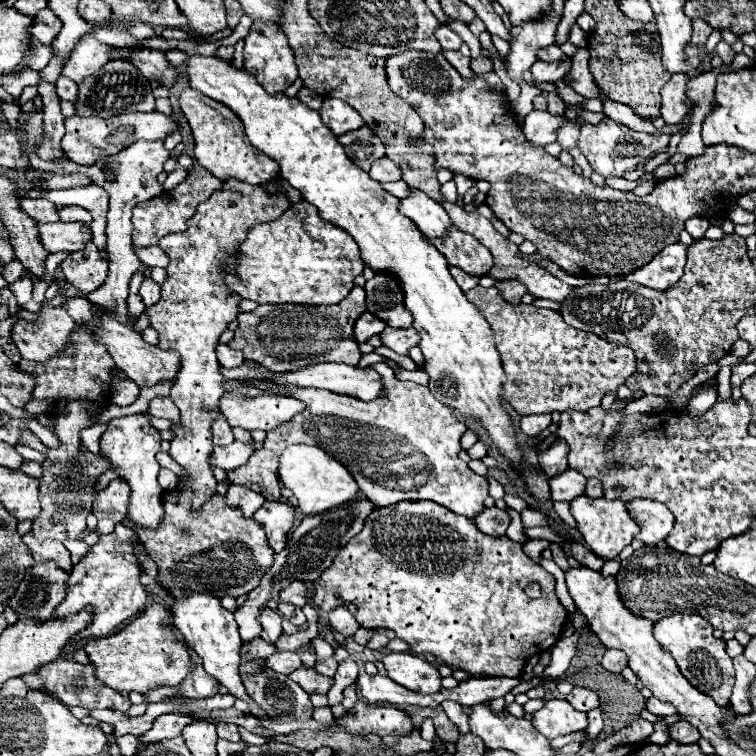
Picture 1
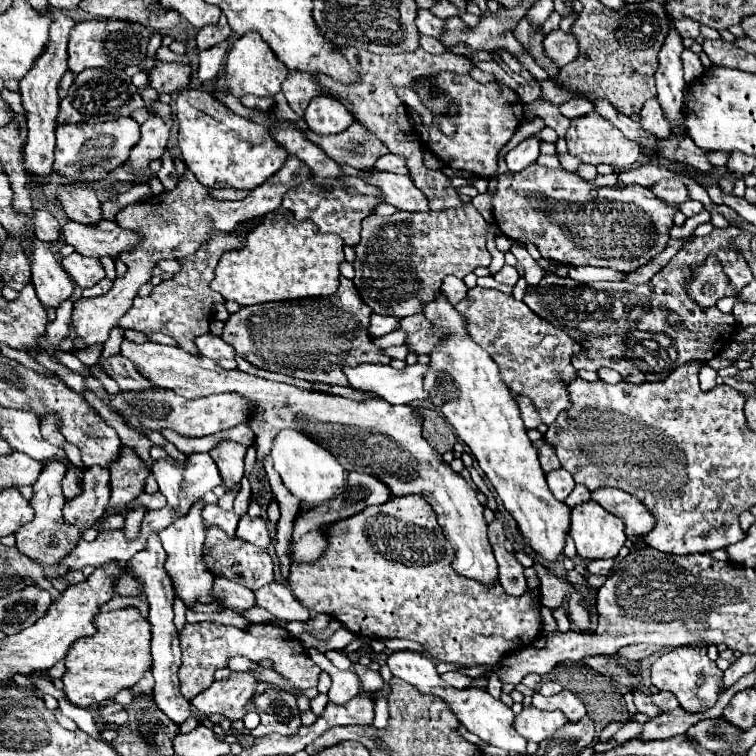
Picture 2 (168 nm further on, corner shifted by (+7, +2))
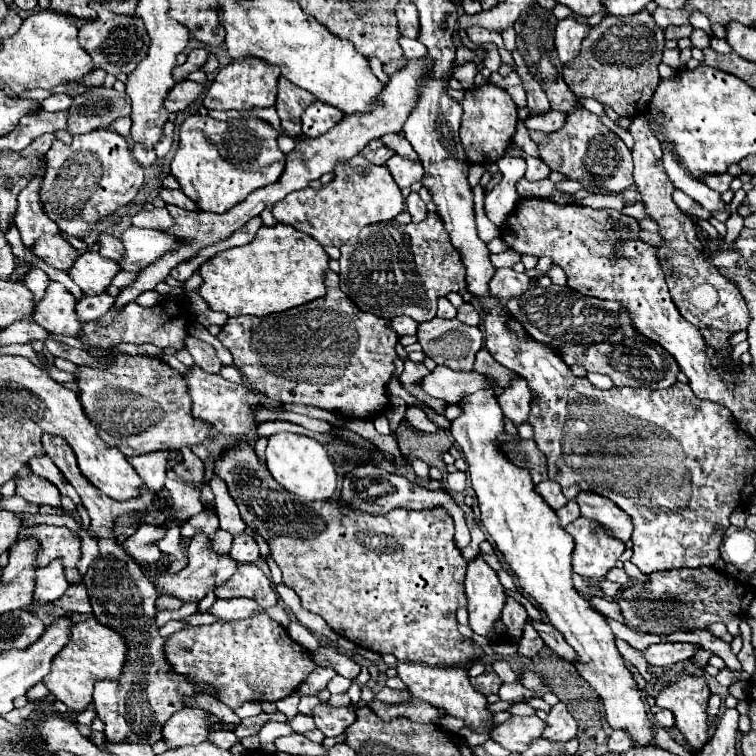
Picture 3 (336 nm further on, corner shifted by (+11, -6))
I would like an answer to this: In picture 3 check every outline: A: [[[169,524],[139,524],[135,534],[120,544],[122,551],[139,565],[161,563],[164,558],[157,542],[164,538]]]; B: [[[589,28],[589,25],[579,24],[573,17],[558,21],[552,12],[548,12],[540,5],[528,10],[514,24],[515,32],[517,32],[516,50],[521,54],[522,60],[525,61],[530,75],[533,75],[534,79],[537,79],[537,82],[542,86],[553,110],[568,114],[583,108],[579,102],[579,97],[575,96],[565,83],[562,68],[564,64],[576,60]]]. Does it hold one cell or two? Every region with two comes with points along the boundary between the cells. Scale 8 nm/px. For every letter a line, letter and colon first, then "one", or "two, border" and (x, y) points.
A: one
B: two, border (558, 21), (553, 26), (553, 46), (557, 58), (563, 64)

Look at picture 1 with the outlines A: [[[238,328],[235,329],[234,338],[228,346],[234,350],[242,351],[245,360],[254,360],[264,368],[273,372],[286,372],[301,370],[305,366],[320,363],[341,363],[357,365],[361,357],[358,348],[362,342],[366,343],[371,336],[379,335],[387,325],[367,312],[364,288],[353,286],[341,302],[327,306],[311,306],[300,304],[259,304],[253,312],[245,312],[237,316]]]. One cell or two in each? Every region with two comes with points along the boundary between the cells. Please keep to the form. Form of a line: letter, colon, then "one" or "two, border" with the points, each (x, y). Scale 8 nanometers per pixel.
A: two, border (366, 311), (354, 322), (352, 327), (353, 337), (359, 343)

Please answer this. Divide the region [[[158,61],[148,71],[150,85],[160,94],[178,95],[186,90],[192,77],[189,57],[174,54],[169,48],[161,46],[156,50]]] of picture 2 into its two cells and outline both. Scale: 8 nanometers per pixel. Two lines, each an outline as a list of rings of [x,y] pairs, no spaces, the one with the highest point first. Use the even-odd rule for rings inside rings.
[[[161,46],[160,48],[158,48],[156,52],[157,52],[156,58],[158,58],[158,61],[190,65],[190,60],[188,56],[174,54],[172,50],[166,47],[164,48],[164,46]]]
[[[157,61],[155,66],[148,71],[150,85],[160,94],[178,95],[186,90],[192,77],[190,65],[181,63],[168,63]]]

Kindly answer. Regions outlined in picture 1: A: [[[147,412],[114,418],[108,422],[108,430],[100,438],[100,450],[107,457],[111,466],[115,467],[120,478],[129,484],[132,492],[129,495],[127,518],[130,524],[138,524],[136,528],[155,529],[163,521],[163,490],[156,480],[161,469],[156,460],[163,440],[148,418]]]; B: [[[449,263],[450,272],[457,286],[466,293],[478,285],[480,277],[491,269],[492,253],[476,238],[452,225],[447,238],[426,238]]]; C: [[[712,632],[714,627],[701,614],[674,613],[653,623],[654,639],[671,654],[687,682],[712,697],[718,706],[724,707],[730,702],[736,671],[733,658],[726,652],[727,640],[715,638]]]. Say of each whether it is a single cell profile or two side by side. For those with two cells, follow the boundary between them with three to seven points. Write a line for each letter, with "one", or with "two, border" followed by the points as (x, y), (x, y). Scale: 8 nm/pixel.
A: one
B: two, border (449, 265), (457, 265), (465, 272), (470, 272), (479, 277)
C: one

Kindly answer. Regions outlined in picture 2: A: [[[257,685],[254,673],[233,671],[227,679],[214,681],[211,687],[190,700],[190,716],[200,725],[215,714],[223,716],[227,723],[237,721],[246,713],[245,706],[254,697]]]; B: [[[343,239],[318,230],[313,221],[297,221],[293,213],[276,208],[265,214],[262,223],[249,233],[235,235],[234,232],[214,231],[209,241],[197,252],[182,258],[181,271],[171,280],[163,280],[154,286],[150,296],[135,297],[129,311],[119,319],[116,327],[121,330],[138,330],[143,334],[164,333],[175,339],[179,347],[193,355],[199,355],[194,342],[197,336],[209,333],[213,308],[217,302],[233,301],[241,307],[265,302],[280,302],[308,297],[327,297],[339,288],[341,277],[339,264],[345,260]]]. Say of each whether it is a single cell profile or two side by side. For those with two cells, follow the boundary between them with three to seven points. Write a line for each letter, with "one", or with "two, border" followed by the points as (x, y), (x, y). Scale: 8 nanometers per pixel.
A: one
B: two, border (247, 233), (242, 244), (225, 251), (214, 267), (209, 286), (226, 300)

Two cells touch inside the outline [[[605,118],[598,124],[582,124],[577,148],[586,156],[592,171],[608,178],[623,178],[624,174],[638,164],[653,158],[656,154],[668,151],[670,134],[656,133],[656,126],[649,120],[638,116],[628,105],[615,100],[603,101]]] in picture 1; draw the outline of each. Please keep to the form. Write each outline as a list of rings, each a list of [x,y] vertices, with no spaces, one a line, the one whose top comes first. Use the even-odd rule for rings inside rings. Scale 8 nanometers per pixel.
[[[605,99],[603,106],[605,116],[614,120],[614,122],[618,122],[638,132],[655,134],[657,131],[656,126],[649,119],[641,118],[628,105],[621,104],[615,100]]]
[[[605,117],[598,124],[582,124],[577,148],[586,156],[593,172],[604,176],[604,178],[608,178],[608,176],[623,178],[622,176],[628,170],[645,163],[656,154],[668,151],[670,139],[670,134],[638,132]]]

